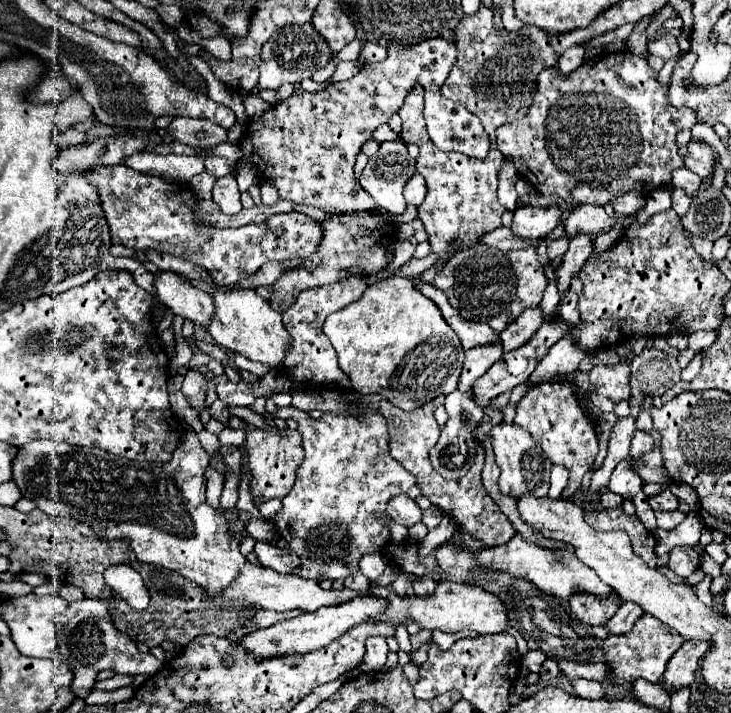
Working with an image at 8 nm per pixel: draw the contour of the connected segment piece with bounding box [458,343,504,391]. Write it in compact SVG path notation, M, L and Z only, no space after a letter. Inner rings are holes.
M496 343L496 347L474 347L472 351L466 351L462 375L458 379L458 391L468 391L468 387L472 387L472 383L484 375L484 371L488 371L488 367L492 367L502 353L504 351L500 343Z

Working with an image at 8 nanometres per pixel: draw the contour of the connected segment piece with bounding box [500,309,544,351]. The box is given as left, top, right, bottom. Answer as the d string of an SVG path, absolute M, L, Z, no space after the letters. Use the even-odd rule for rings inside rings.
M540 309L524 311L524 315L520 315L520 319L516 319L516 323L510 323L500 333L504 351L514 351L514 349L522 347L524 343L528 343L532 339L532 335L540 329L542 323L544 323L544 319L542 319L542 311Z

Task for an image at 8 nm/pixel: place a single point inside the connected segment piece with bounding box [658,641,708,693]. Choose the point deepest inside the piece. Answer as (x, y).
(680, 672)

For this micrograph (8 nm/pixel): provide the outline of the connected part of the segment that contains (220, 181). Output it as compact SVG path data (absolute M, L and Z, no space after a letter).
M226 175L226 177L218 177L216 179L214 189L212 189L212 201L226 215L234 215L234 213L238 213L242 209L240 191L238 191L234 175Z

